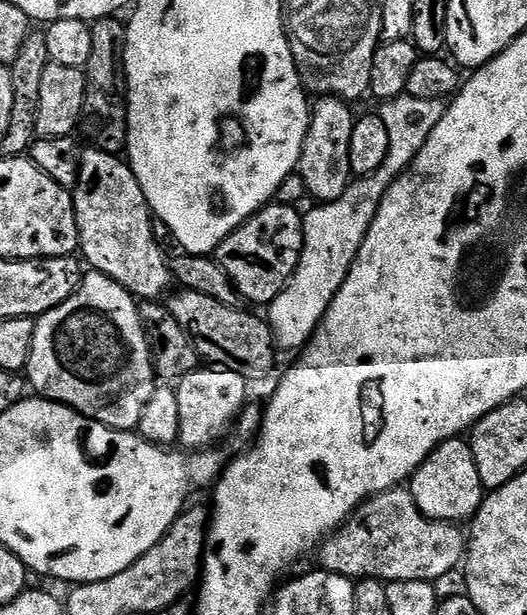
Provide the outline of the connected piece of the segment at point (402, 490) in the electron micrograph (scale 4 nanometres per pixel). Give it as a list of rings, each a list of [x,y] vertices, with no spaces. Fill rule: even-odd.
[[[406,487],[391,488],[363,501],[358,509],[351,513],[318,549],[317,557],[324,569],[333,574],[341,574],[352,578],[366,578],[369,580],[382,580],[390,582],[400,580],[430,580],[439,582],[439,579],[450,577],[455,568],[465,560],[465,532],[458,523],[448,522],[438,518],[426,516],[419,509],[419,504],[407,493]]]

